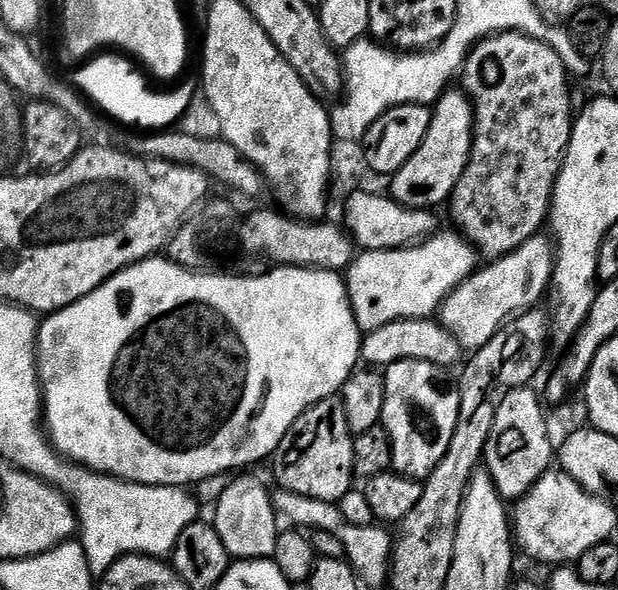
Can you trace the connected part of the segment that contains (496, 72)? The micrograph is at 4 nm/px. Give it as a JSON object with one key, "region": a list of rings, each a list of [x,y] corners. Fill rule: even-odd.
{"region":[[[503,31],[497,35],[479,39],[470,48],[470,54],[466,56],[466,62],[462,64],[461,79],[461,90],[466,92],[471,105],[474,107],[474,140],[470,150],[470,160],[467,162],[460,181],[456,181],[456,189],[450,194],[448,208],[450,207],[450,219],[455,223],[451,224],[456,228],[458,234],[478,252],[479,256],[493,261],[500,258],[501,255],[512,253],[520,245],[524,245],[524,241],[528,241],[532,236],[539,234],[547,222],[550,214],[550,199],[554,196],[554,186],[570,144],[570,133],[576,118],[569,101],[571,84],[568,82],[568,76],[560,57],[556,57],[556,53],[552,53],[552,49],[548,49],[548,45],[544,45],[520,31]]]}

